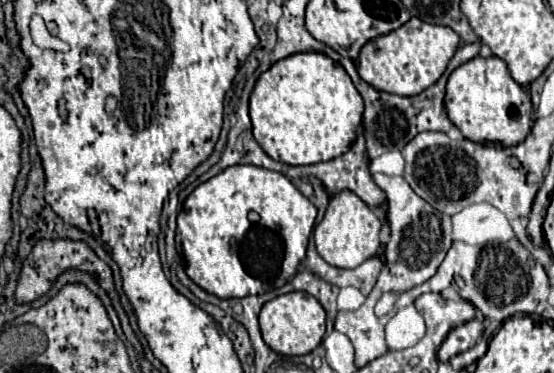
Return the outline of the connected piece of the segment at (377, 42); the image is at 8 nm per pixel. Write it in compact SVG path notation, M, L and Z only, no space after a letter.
M410 17L402 27L370 39L358 57L358 75L378 91L396 95L418 95L444 73L448 61L456 53L460 37L444 25L430 25Z

